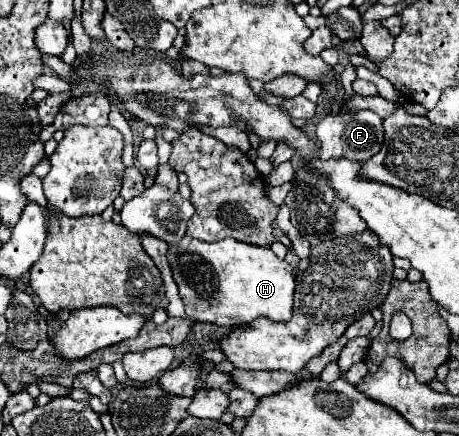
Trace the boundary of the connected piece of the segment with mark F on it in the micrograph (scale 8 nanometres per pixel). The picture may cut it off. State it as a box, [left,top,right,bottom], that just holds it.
[317,110,383,164]

